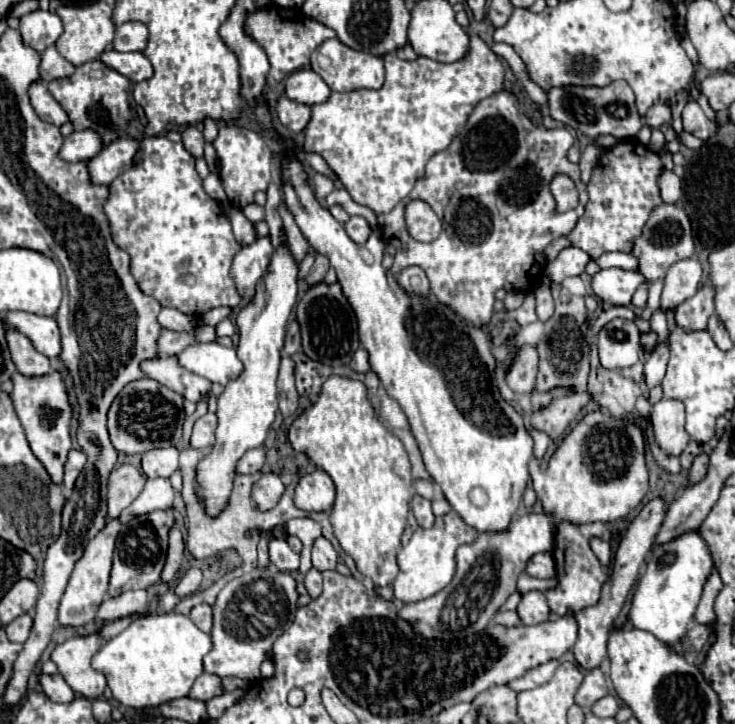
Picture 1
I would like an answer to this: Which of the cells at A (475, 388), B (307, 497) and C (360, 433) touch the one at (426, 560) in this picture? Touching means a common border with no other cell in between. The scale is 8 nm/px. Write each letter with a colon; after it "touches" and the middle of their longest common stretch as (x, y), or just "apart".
A: touches (468, 525)
B: apart
C: touches (397, 565)

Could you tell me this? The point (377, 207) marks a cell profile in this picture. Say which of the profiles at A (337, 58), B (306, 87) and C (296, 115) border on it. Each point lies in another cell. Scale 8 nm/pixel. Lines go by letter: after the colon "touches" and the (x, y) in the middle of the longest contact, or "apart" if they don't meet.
A: touches (366, 88)
B: touches (322, 102)
C: touches (309, 118)

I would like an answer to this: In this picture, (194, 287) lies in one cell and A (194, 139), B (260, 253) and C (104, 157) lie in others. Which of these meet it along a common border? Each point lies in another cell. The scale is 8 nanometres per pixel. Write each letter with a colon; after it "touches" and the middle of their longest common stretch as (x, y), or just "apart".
A: touches (188, 150)
B: touches (232, 276)
C: touches (130, 167)

